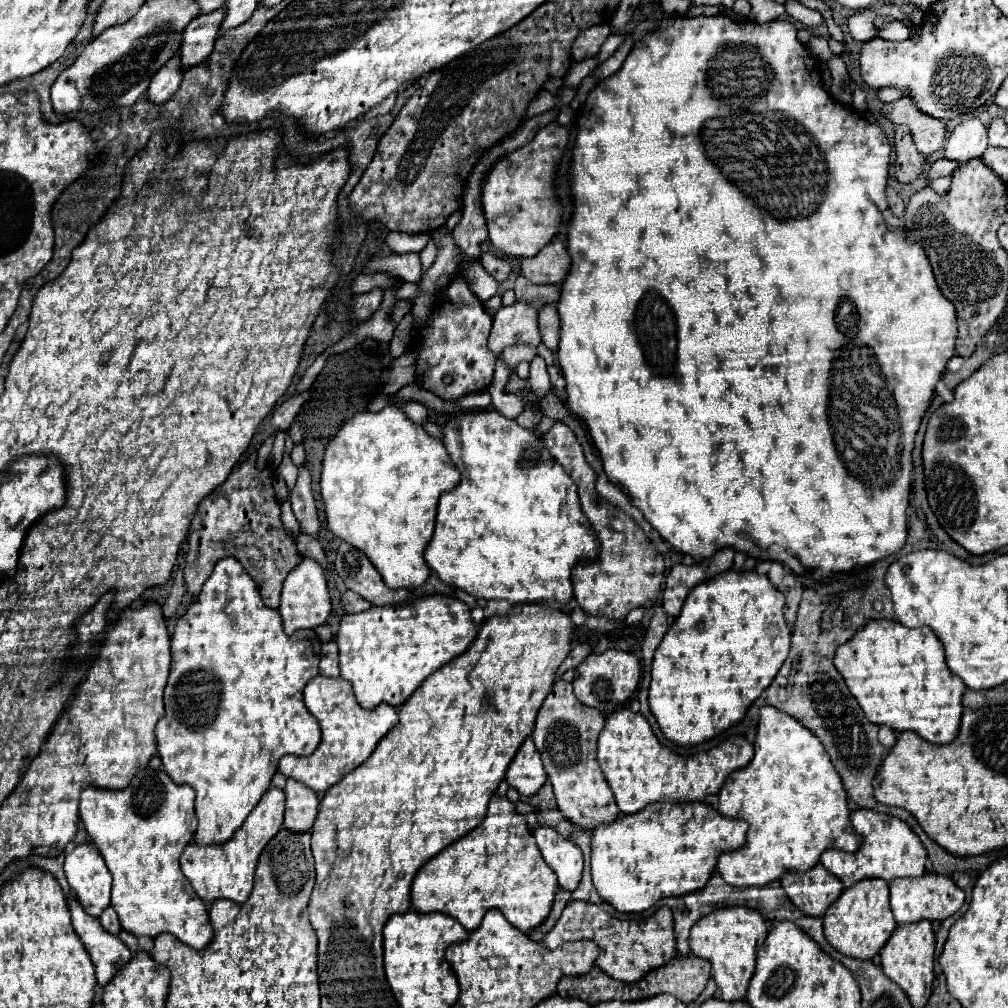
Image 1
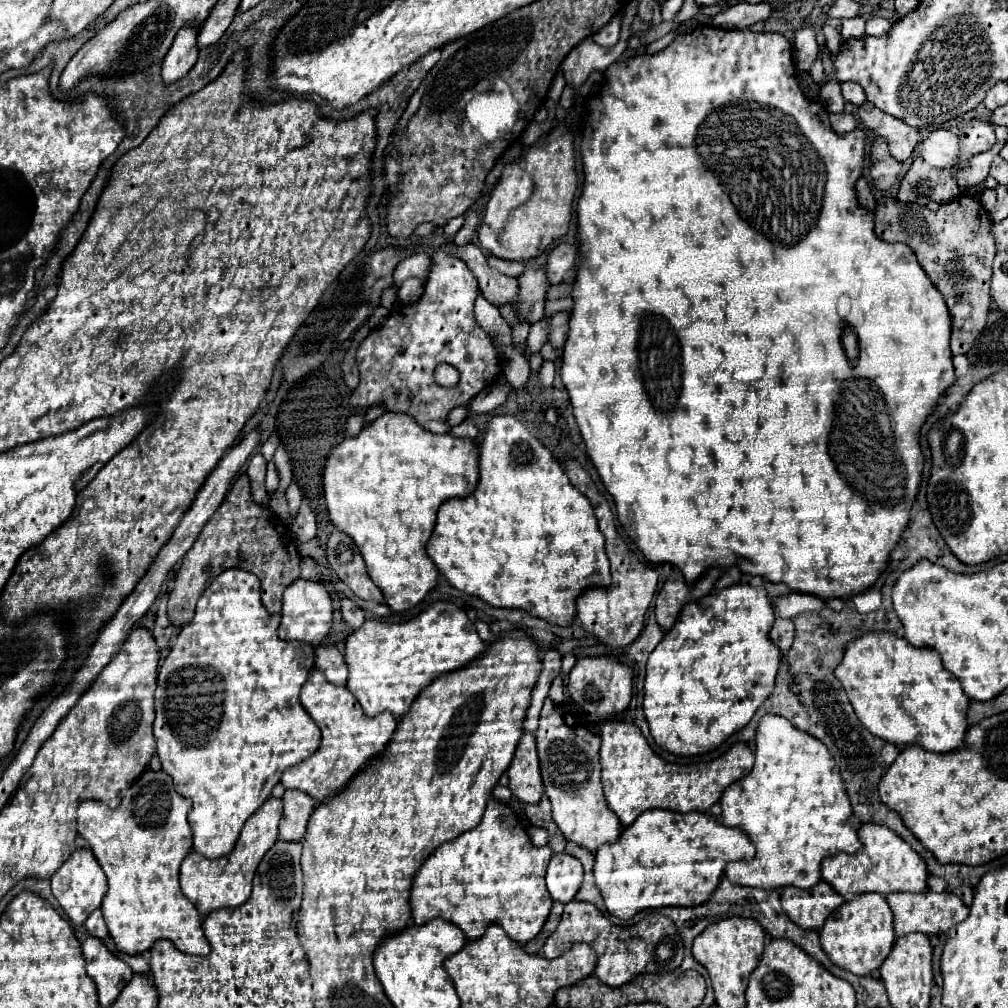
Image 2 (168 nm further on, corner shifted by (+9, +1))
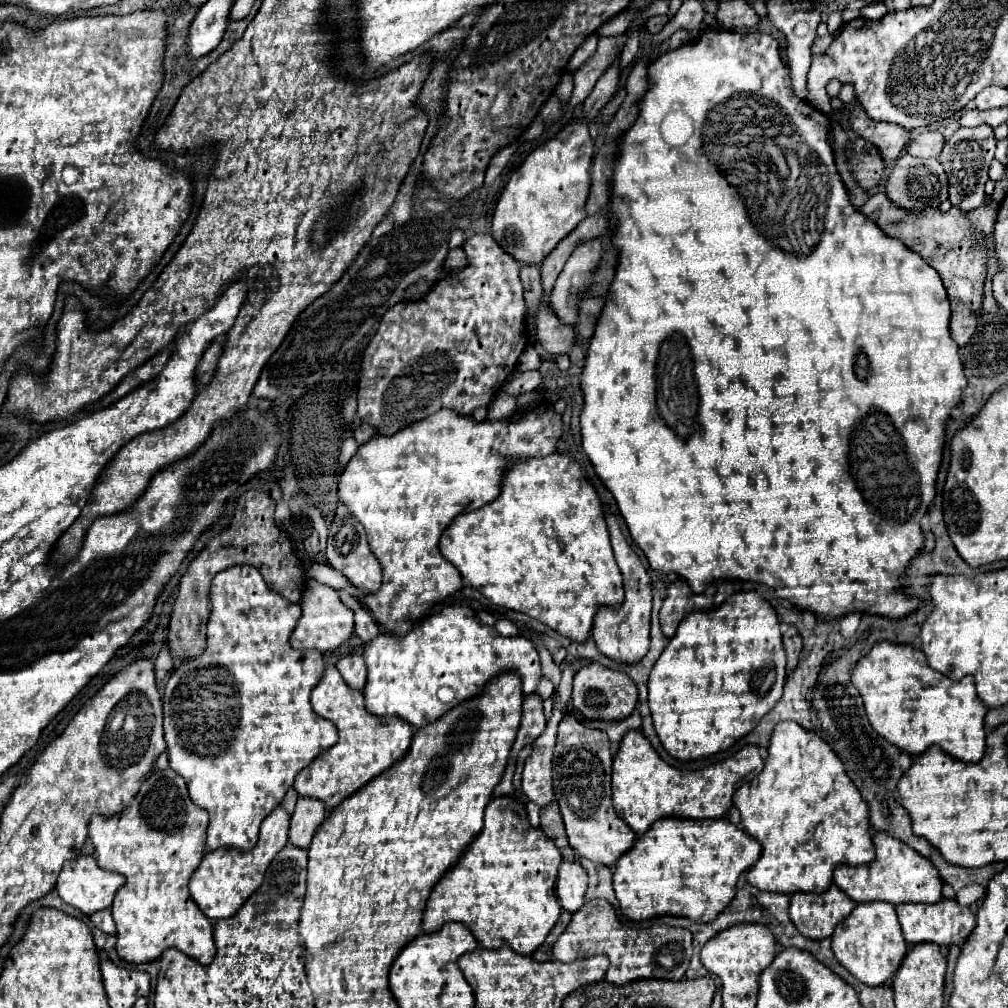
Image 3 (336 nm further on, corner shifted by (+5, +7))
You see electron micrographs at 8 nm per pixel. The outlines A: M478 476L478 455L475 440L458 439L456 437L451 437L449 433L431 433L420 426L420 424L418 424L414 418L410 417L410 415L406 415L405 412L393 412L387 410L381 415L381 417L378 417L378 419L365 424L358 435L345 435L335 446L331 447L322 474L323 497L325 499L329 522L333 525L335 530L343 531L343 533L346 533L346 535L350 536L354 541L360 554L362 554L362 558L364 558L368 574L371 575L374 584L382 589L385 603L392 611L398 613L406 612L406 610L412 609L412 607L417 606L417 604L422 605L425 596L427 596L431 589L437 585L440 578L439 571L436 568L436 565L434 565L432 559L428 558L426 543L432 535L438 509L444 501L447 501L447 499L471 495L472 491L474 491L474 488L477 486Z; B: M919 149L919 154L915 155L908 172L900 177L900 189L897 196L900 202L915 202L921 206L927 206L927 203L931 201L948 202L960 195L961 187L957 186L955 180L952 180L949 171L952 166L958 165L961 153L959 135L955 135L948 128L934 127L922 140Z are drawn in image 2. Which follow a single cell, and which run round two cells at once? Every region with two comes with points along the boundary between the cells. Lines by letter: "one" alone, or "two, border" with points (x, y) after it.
A: one
B: two, border (919, 153), (934, 166), (948, 169)

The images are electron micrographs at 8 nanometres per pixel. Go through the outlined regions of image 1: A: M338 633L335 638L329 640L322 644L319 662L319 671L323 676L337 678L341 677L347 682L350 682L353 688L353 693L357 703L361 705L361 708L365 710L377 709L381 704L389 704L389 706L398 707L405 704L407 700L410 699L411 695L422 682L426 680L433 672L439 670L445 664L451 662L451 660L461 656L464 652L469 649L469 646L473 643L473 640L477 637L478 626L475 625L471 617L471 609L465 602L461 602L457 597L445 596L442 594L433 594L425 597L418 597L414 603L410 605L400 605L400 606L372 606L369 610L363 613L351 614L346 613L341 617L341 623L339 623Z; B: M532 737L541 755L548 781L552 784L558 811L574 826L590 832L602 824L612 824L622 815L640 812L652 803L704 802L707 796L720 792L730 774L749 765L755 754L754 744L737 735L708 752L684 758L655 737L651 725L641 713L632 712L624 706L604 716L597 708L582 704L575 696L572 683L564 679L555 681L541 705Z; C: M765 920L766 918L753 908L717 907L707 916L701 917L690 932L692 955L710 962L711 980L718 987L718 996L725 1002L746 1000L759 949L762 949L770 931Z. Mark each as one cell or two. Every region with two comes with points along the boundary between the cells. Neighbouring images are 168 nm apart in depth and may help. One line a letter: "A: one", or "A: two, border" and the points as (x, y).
A: two, border (335, 638), (334, 641), (338, 647), (340, 676)
B: two, border (606, 716), (596, 742), (596, 758), (621, 815)
C: one

